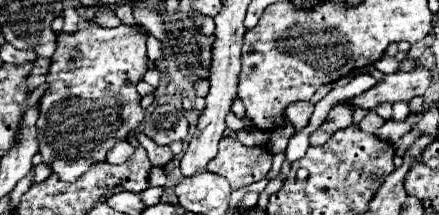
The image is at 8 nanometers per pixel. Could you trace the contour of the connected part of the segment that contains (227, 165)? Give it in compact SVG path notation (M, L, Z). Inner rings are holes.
M222 138L218 156L208 164L208 172L224 176L232 184L232 190L240 190L254 182L260 182L268 174L270 166L272 166L272 154L266 148L246 148L232 138Z

